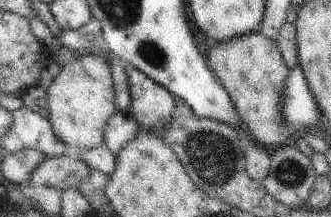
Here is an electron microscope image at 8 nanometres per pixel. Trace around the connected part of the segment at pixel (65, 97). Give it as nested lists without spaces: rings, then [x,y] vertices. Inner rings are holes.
[[[110,50],[79,56],[61,68],[60,74],[47,90],[49,121],[59,140],[69,147],[69,154],[104,144],[104,127],[116,111],[116,91],[110,62]]]

